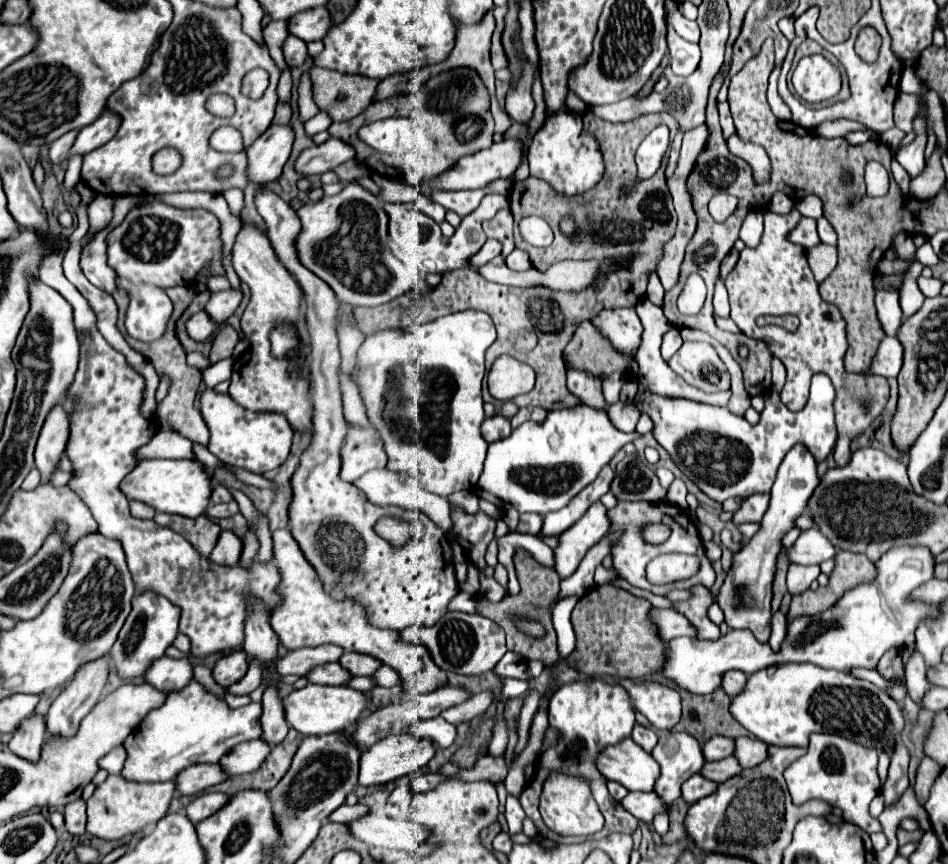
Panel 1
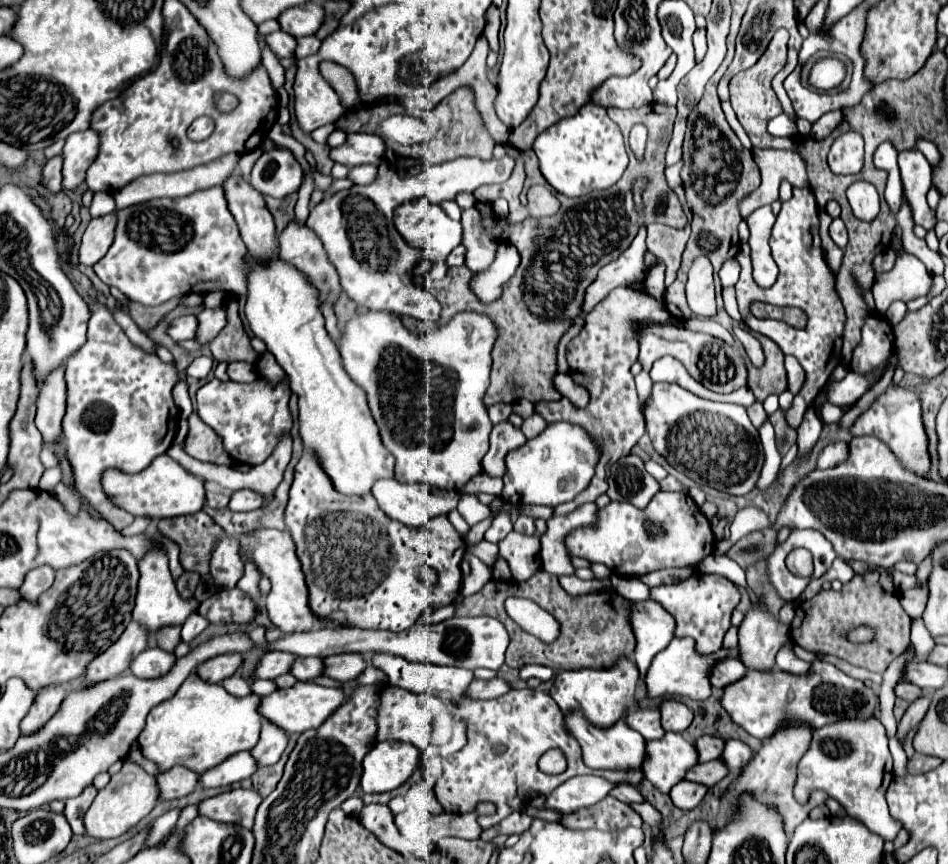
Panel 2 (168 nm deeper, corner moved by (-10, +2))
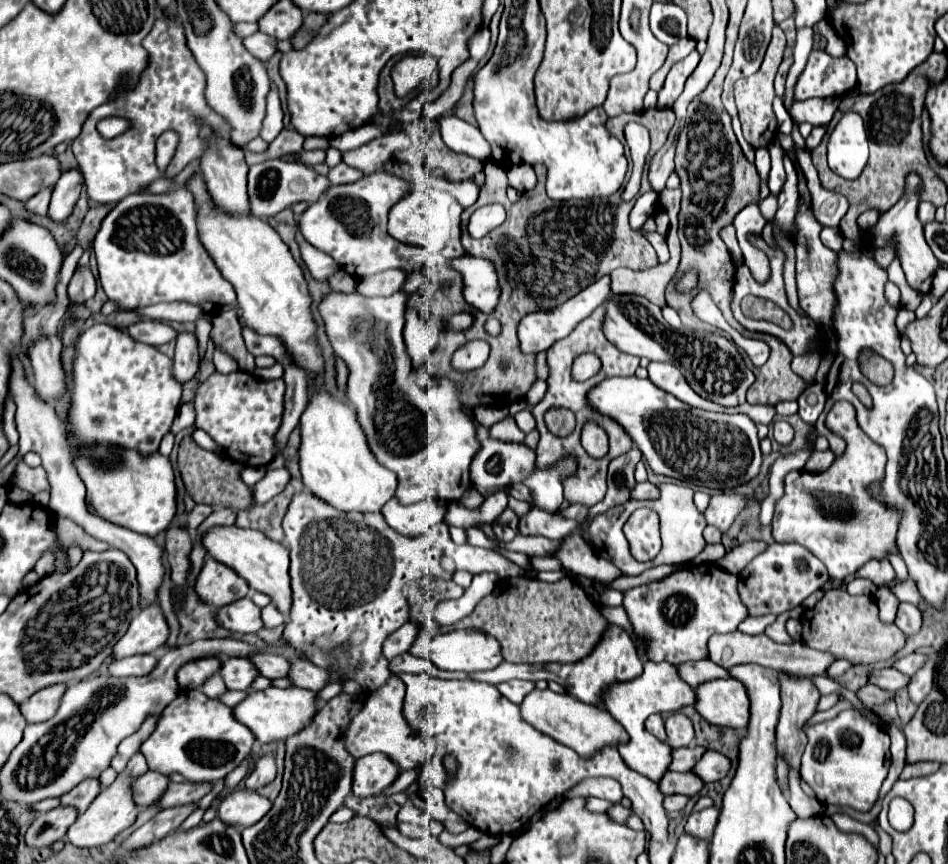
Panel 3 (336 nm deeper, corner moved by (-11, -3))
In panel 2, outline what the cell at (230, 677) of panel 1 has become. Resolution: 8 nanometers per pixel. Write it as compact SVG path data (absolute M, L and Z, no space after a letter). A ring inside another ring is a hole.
M221 654L199 664L195 668L195 674L205 682L221 682L233 676L235 670L241 666L241 662L243 662L241 654Z

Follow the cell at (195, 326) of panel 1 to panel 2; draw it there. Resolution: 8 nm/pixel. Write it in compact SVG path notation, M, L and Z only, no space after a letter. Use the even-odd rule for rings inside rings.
M195 316L175 318L175 320L167 326L167 336L171 336L175 342L193 340L193 338L195 338Z

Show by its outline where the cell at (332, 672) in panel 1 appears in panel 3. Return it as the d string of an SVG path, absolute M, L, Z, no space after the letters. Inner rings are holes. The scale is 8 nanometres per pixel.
M254 655L254 657L250 657L250 661L256 665L260 675L264 675L268 679L286 677L290 671L288 659L284 659L280 655Z

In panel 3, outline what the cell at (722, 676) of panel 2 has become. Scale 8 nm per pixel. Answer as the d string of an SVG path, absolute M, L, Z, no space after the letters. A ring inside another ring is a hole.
M710 659L682 663L682 665L678 665L678 673L692 687L698 687L700 683L706 683L706 681L712 681L712 679L730 679L728 669L712 663Z

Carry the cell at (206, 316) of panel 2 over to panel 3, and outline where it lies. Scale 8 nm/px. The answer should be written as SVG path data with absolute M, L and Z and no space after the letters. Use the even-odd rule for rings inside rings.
M180 333L176 339L176 355L174 355L174 377L182 383L194 377L200 365L200 353L198 353L198 341L196 333Z

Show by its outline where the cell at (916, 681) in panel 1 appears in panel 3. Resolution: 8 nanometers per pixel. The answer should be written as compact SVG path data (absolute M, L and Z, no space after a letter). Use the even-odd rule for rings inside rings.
M900 603L898 615L896 615L896 625L906 633L906 635L916 635L922 627L922 615L920 611L910 605L910 603Z

